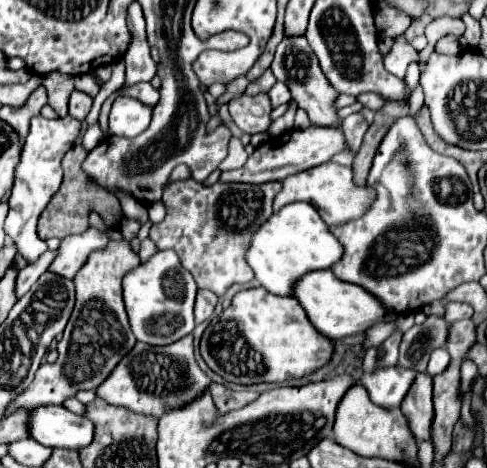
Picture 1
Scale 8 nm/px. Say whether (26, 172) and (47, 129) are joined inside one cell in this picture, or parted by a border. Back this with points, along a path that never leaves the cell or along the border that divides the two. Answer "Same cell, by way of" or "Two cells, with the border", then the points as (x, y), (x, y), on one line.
Same cell, by way of (29, 150)

